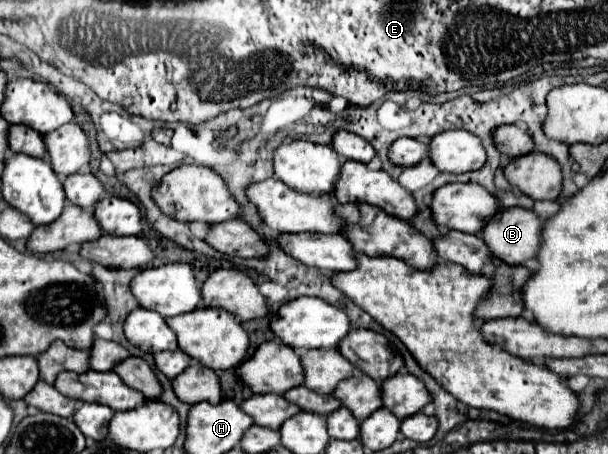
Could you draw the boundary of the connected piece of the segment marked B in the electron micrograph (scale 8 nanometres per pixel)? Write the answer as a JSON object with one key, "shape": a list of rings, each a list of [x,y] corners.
{"shape":[[[511,207],[507,211],[497,213],[487,223],[487,227],[483,229],[483,239],[489,245],[489,249],[493,251],[493,255],[503,259],[505,263],[509,263],[509,265],[523,265],[523,263],[527,263],[527,261],[537,257],[537,251],[541,247],[543,227],[545,227],[545,221],[541,221],[539,215],[533,209]]]}

